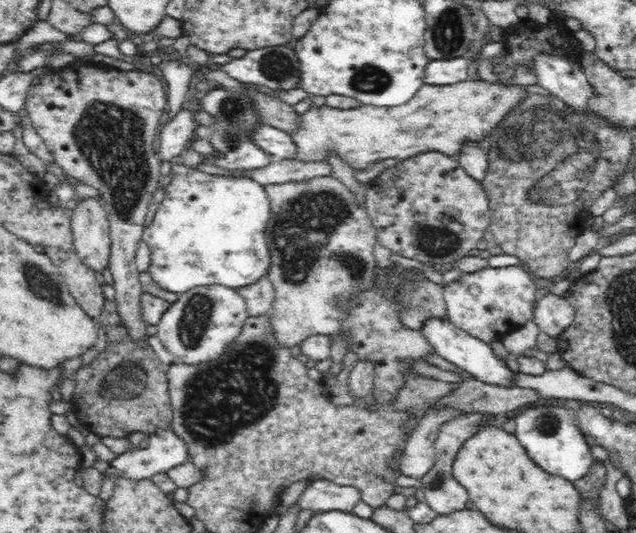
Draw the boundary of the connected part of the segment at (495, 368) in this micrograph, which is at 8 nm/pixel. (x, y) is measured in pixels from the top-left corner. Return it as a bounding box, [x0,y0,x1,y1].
[420,316,515,388]

